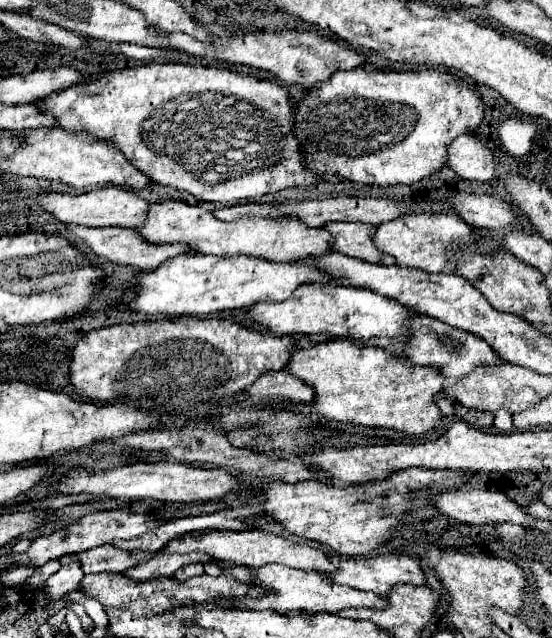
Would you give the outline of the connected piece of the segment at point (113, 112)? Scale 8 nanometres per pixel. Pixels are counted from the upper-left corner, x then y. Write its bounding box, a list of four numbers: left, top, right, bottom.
[34,63,320,205]

